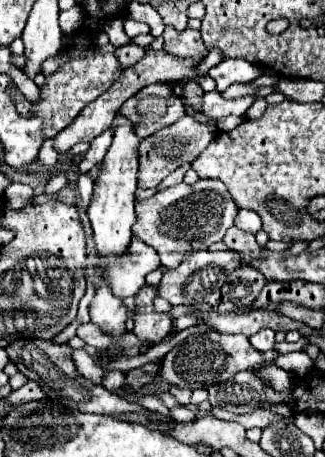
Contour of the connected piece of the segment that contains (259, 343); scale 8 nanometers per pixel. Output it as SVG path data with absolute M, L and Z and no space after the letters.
M262 329L260 333L256 333L256 335L250 337L250 343L252 343L252 347L258 349L258 351L274 349L274 331L272 331L272 329Z

